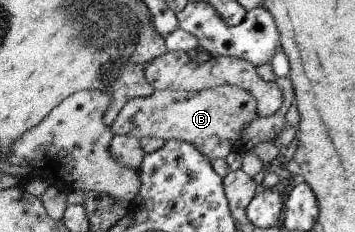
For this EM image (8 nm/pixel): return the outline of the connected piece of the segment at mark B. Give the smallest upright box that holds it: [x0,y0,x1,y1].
[110,84,257,162]

